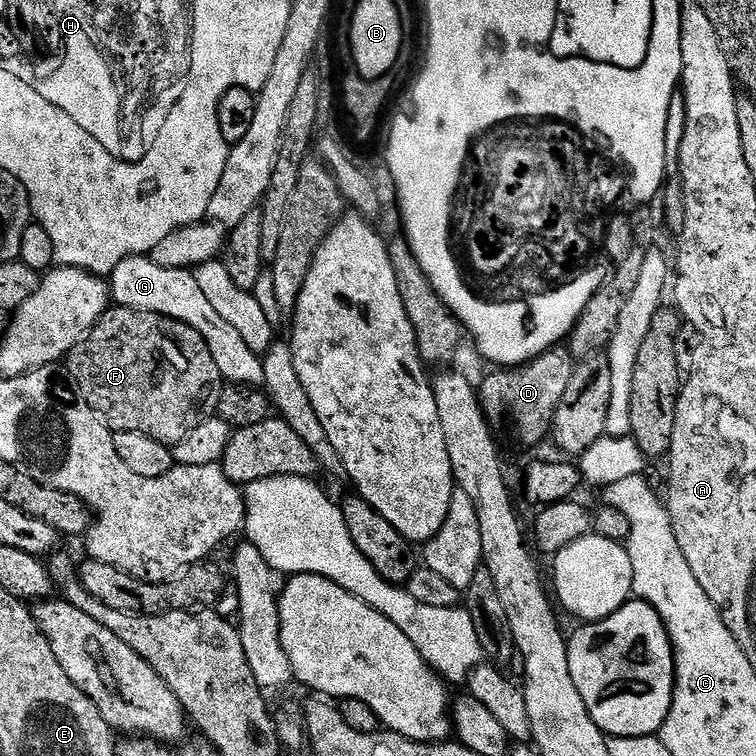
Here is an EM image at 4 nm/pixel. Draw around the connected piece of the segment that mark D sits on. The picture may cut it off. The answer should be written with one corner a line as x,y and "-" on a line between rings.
557,346
536,356
527,364
504,366
492,370
481,384
478,384
478,395
484,415
489,421
497,422
509,412
512,424
516,427
516,436
529,450
535,449
549,439
552,430
552,419
558,410
558,402
562,402
562,394
566,394
566,386
570,386
570,378
574,374
577,361
567,347

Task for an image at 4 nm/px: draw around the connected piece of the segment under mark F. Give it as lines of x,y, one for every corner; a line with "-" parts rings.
119,306
109,307
84,340
72,348
66,357
67,364
67,375
74,384
76,379
75,387
80,395
103,416
104,423
113,433
134,430
169,446
184,440
190,430
202,426
202,422
208,417
217,415
220,392
226,383
198,331
162,314
139,312

